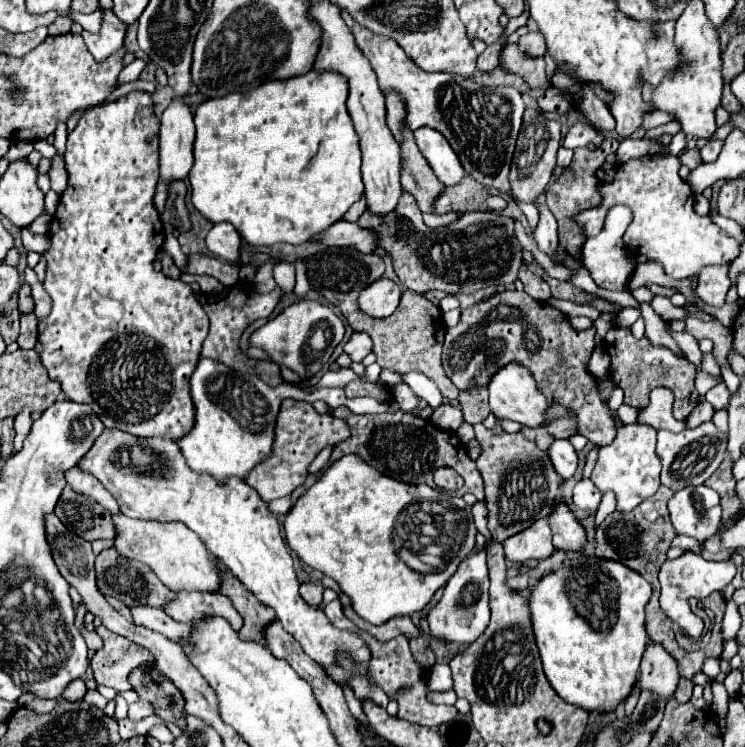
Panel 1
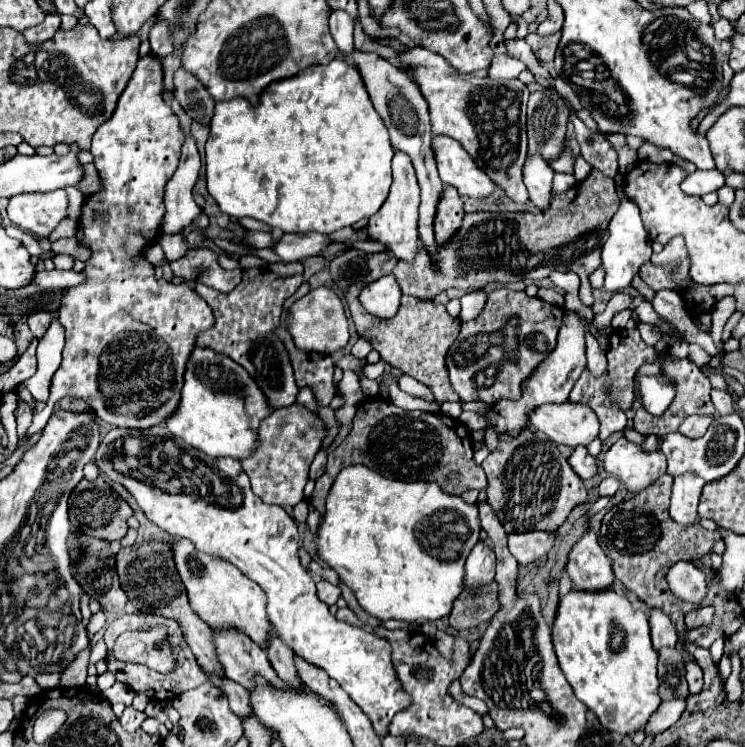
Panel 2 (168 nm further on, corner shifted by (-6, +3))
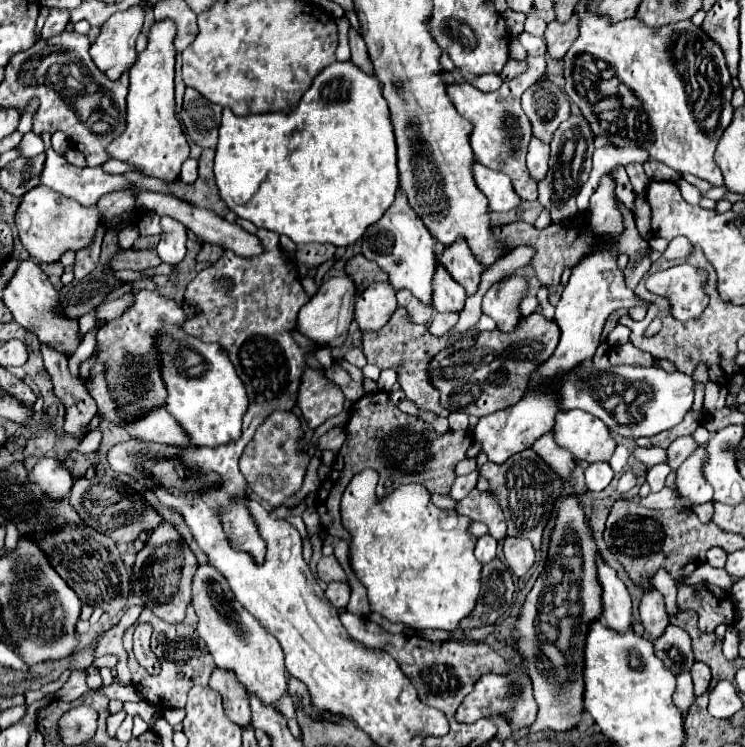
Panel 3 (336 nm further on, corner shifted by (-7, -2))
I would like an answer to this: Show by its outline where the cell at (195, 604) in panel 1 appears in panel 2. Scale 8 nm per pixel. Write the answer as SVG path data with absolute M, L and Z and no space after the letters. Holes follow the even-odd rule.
M213 632L217 656L225 668L227 678L233 678L245 686L245 690L253 690L253 678L261 676L265 682L273 688L285 688L285 682L277 676L271 662L267 660L267 654L261 646L253 644L245 634L233 634L233 632Z

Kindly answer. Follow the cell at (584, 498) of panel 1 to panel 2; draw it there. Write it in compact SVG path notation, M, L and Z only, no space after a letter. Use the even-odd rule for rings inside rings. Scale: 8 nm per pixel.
M607 476L601 484L599 484L599 492L601 496L613 496L617 490L619 490L621 482L617 482L613 476Z

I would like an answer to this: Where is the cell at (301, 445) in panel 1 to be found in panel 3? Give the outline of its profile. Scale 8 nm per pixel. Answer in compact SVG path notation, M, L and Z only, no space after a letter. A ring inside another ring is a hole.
M274 411L268 415L266 423L258 427L254 439L246 445L240 457L240 471L246 477L248 487L272 509L282 507L284 501L294 497L302 487L310 463L310 455L300 449L302 439L304 431L300 419L292 411Z

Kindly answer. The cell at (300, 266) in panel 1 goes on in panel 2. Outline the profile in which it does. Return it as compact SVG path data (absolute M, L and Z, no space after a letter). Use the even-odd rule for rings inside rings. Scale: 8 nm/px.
M335 58L327 66L313 66L309 70L303 70L301 74L293 78L285 78L279 82L273 82L263 94L259 106L251 106L245 98L233 98L227 102L217 102L215 106L215 116L211 120L211 136L207 140L207 158L205 158L205 168L207 168L207 190L209 194L217 200L221 212L235 216L235 218L255 218L271 228L281 228L283 232L295 232L295 234L305 234L305 232L321 232L321 234L333 234L335 230L341 230L345 226L353 226L361 218L371 218L381 204L385 202L391 186L391 158L393 158L393 146L389 142L389 132L385 130L385 124L381 122L381 116L371 104L371 98L365 90L365 84L361 82L361 74L355 66L347 64L341 58Z

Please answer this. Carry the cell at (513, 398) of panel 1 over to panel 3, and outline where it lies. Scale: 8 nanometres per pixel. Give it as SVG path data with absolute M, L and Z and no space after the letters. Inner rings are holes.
M580 409L558 411L552 437L562 449L586 463L608 461L616 447L608 427L600 419L594 419L594 415Z

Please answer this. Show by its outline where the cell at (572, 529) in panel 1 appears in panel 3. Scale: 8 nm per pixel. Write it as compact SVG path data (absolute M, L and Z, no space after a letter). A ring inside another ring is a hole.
M598 557L598 583L602 587L602 621L618 631L632 625L632 603L626 585L618 579L616 571Z

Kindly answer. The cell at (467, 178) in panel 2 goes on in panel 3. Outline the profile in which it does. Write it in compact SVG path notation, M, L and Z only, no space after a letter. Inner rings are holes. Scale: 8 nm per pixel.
M478 161L472 165L472 173L474 173L474 181L476 181L478 189L488 197L490 211L510 211L510 209L518 207L520 199L514 193L508 175L504 175L500 171L492 171L484 165L480 165Z

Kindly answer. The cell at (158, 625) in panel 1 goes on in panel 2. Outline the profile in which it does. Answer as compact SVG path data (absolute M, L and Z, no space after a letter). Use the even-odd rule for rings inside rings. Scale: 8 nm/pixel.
M209 676L209 682L213 682L215 686L219 686L219 688L225 690L225 694L227 694L227 698L229 698L231 710L233 710L241 720L253 716L253 710L251 710L251 706L249 706L249 692L245 692L243 686L239 686L237 682L233 682L233 680L229 680L229 678L219 680L219 678L215 678L215 676Z

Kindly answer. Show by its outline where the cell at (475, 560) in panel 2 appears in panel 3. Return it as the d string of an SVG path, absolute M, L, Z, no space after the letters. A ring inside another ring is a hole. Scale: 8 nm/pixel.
M488 533L482 535L482 537L478 539L478 543L476 543L476 549L474 549L476 559L478 559L482 565L494 561L494 559L496 559L496 545L498 545L498 541L496 541L492 535L488 535Z

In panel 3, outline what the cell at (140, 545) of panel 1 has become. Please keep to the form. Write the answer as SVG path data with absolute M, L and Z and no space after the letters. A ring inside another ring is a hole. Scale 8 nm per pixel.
M208 563L198 565L192 579L192 607L198 615L198 635L204 639L216 665L236 673L248 693L256 693L264 703L276 703L286 691L286 667L282 647L276 637L238 603L226 579Z

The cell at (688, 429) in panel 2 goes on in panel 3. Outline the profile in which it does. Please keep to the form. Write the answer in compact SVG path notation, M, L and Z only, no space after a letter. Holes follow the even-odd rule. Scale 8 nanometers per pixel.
M682 435L678 437L670 447L668 447L668 463L672 469L678 469L686 457L690 457L698 449L698 443L694 441L692 435Z

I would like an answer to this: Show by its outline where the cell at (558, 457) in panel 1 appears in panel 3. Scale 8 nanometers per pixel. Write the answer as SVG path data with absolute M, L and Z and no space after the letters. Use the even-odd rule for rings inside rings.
M590 463L584 469L584 479L586 479L586 487L590 491L602 491L604 487L608 487L608 483L612 481L614 471L610 469L608 463Z

